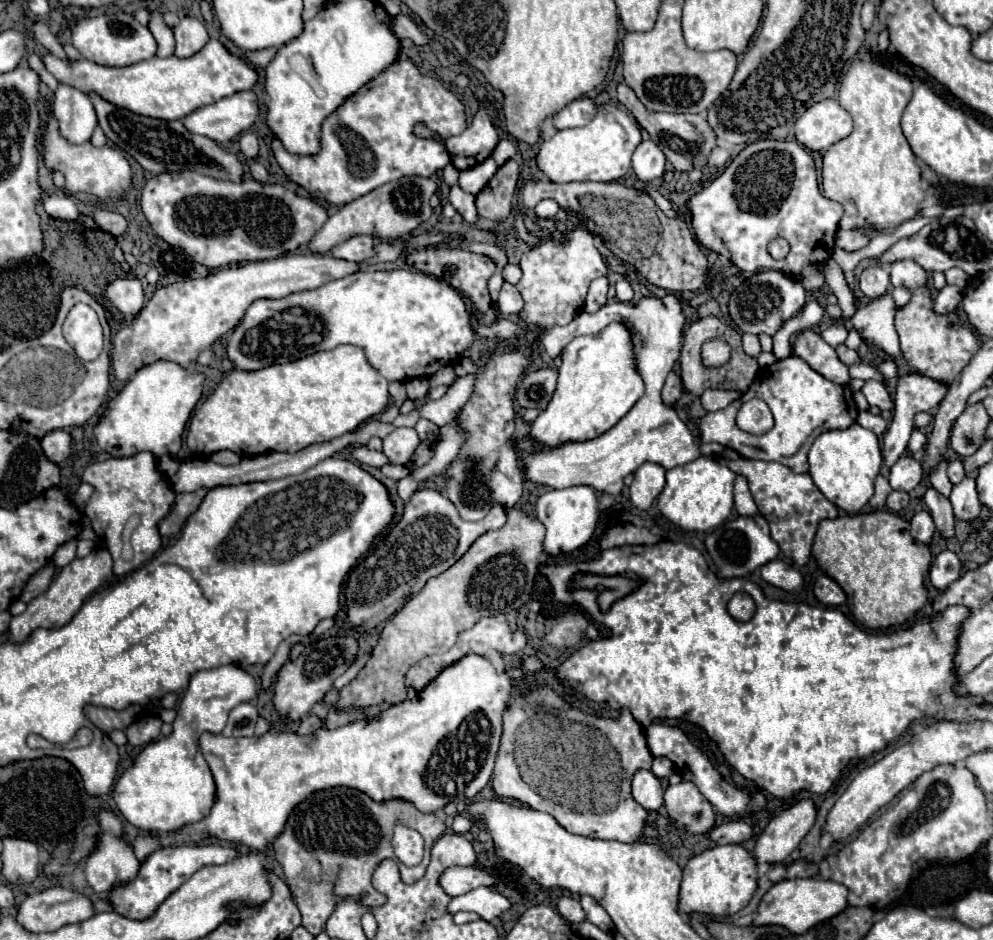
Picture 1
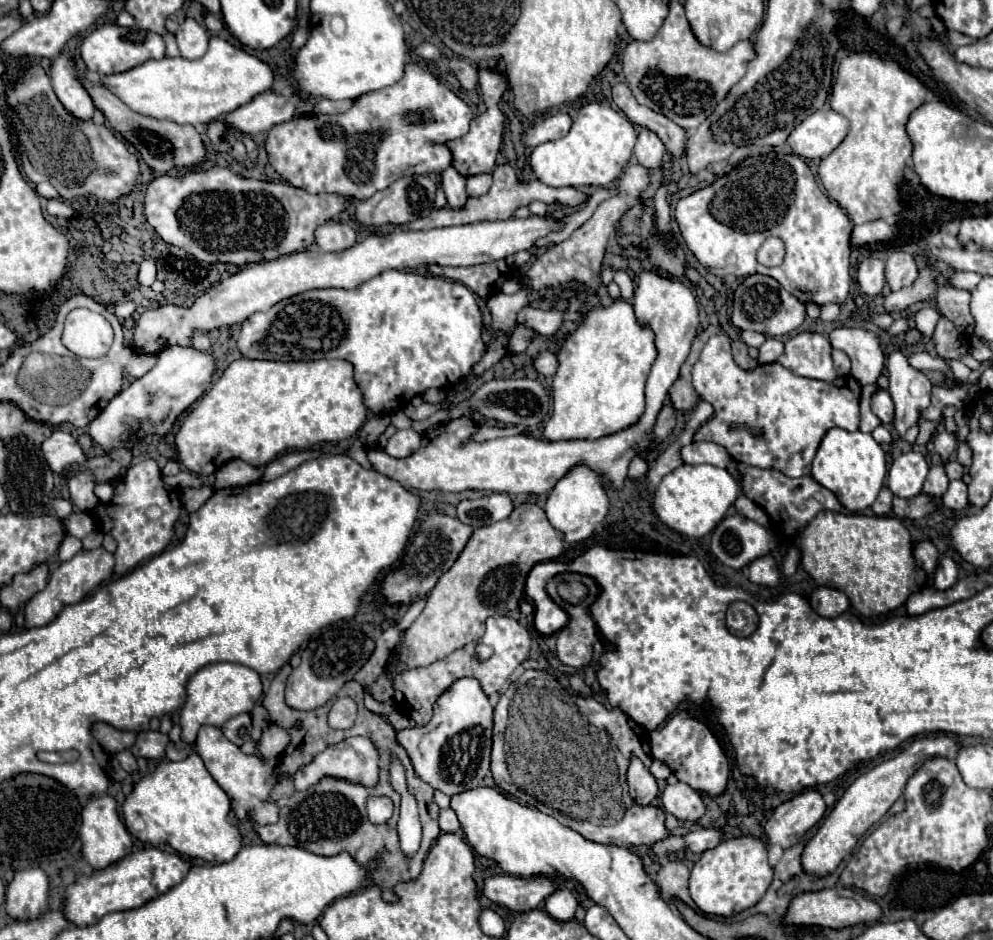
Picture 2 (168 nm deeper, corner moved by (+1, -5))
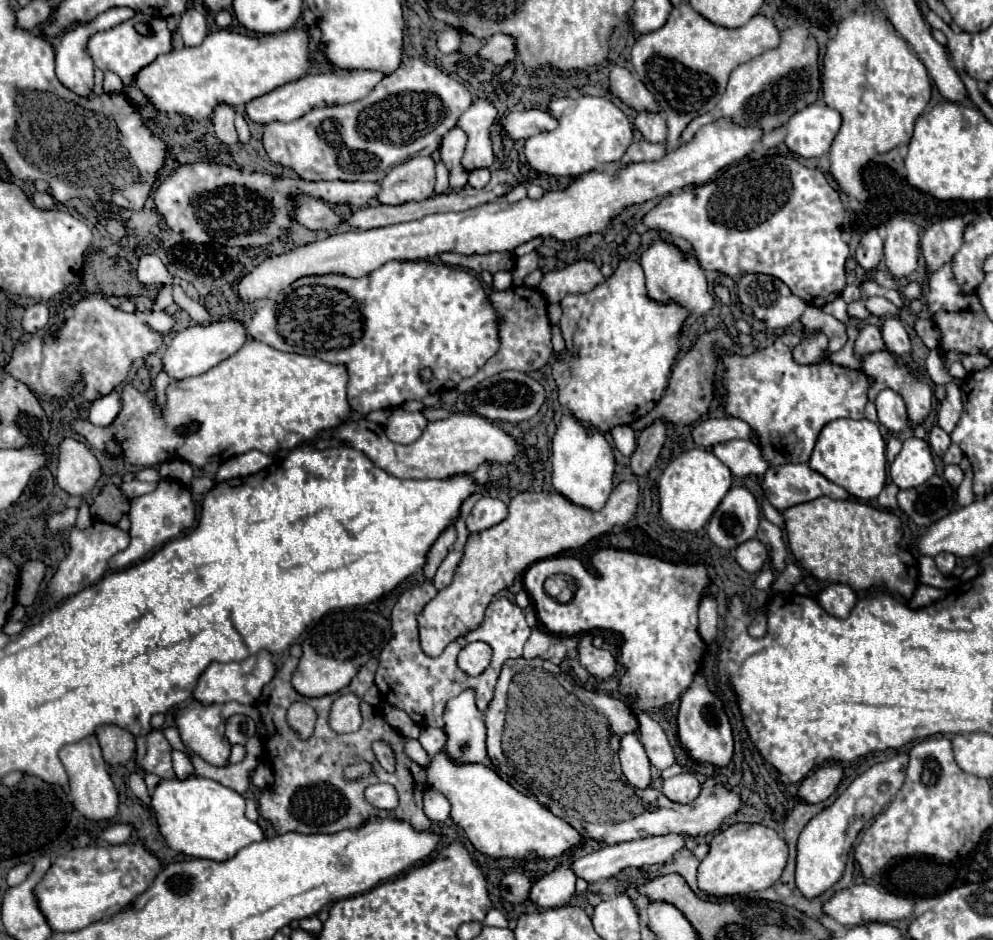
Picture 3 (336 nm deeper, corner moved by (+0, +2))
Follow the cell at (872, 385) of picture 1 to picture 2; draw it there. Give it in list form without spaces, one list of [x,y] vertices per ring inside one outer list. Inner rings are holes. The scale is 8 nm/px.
[[[879,389],[875,395],[873,395],[873,401],[871,401],[871,409],[873,413],[881,419],[883,425],[889,425],[893,423],[893,401],[887,391]]]

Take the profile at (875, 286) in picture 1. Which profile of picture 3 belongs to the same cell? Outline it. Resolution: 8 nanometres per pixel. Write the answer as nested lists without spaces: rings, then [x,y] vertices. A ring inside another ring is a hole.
[[[878,228],[868,230],[856,248],[856,260],[866,272],[872,272],[878,268],[882,260],[882,250],[884,250],[884,242]]]

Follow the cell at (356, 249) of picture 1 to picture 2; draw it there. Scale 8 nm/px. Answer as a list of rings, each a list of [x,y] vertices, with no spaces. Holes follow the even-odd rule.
[[[327,221],[315,229],[315,243],[321,251],[343,251],[355,241],[353,227],[343,221]]]

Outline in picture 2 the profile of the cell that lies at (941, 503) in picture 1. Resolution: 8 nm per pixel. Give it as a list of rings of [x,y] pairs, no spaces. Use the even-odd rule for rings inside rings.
[[[933,453],[931,455],[931,469],[929,469],[929,475],[927,475],[927,481],[923,485],[923,493],[931,493],[935,497],[941,497],[945,491],[947,491],[947,473],[945,473],[945,467],[943,467],[943,459]]]

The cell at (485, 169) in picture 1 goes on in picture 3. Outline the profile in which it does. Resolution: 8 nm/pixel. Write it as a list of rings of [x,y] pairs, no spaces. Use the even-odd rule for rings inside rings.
[[[472,170],[468,184],[472,188],[484,188],[490,182],[490,170]]]

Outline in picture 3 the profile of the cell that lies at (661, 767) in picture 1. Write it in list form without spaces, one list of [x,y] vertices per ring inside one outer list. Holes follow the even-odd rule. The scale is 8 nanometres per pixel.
[[[636,712],[638,724],[640,724],[640,742],[646,748],[646,754],[650,758],[650,764],[656,766],[658,770],[664,770],[676,762],[674,750],[662,730],[662,726],[650,718],[644,712]]]

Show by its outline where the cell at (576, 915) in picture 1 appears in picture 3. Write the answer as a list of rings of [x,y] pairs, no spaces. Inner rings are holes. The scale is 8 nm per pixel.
[[[566,858],[552,874],[548,874],[546,878],[540,878],[532,886],[530,900],[534,904],[538,904],[540,908],[558,908],[558,906],[566,906],[572,900],[576,876],[568,868],[568,864],[570,864],[570,858]]]

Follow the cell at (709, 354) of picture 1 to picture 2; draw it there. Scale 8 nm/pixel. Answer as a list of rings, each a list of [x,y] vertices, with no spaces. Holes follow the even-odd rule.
[[[725,333],[713,335],[693,367],[692,384],[697,395],[713,405],[715,417],[697,431],[695,441],[719,443],[743,465],[777,469],[787,477],[809,475],[815,451],[829,429],[859,429],[861,385],[851,375],[837,379],[845,381],[827,383],[797,377],[781,363],[757,365],[745,371],[731,357],[729,337]],[[731,423],[737,423],[737,429],[729,429]],[[769,439],[775,441],[769,443]]]

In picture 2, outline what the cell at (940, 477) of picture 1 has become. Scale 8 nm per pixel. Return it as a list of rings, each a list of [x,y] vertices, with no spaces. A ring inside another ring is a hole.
[[[939,431],[935,435],[933,443],[935,443],[935,453],[939,453],[943,457],[943,463],[947,463],[951,459],[951,455],[957,451],[957,433]]]

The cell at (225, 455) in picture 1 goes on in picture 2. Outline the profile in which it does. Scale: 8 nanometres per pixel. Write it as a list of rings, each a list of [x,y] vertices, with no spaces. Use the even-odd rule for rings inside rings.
[[[229,461],[215,473],[213,489],[223,489],[231,485],[249,485],[261,479],[265,467],[255,467],[247,461]]]

